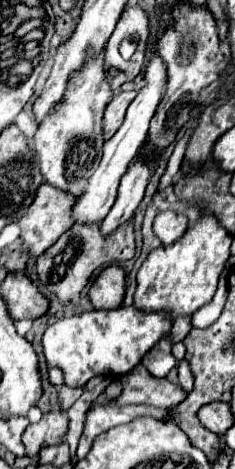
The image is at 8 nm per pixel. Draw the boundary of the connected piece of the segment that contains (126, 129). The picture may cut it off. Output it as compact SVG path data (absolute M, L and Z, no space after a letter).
M155 54L145 70L145 86L139 90L135 102L129 106L127 110L127 116L125 116L125 122L123 126L119 128L119 132L105 142L103 146L103 158L101 158L101 164L99 168L95 170L95 174L91 176L85 192L81 194L77 206L73 208L73 218L75 222L99 222L107 216L107 212L111 210L115 198L117 198L117 188L119 188L119 180L121 176L127 172L131 160L137 156L139 152L139 146L143 144L143 140L147 138L147 130L149 130L149 120L153 118L155 110L157 110L157 104L161 100L161 94L163 94L163 88L165 88L165 78L167 78L167 68L165 68L165 62L163 58L159 58L159 54Z

